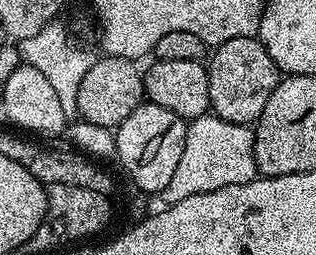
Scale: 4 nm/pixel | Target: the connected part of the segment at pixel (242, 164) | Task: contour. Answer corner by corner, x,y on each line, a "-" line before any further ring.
216,115
197,117
188,122
183,155
179,167
175,167
175,175
171,175
171,183
165,188
164,204
174,205
187,199
187,195
203,195
207,191
219,191
219,187
251,183
258,176
250,126
231,123

